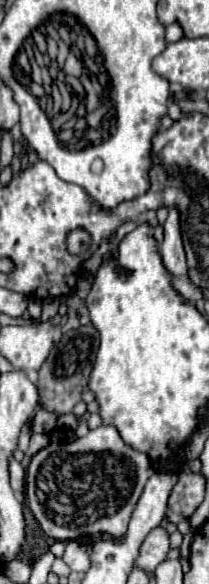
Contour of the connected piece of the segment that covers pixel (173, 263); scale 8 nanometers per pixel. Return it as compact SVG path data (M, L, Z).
M176 207L170 209L168 219L164 223L164 241L160 245L160 253L162 253L162 261L166 269L172 275L182 275L188 271L182 235L180 235L180 213Z

